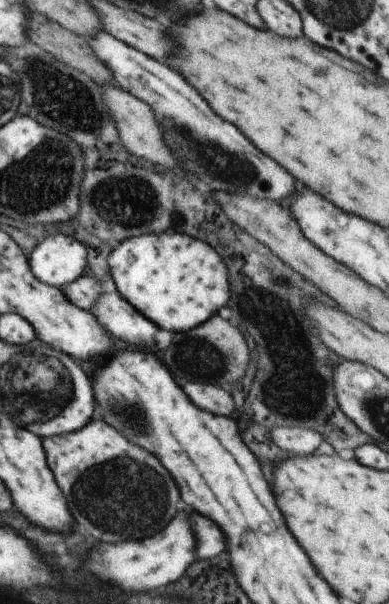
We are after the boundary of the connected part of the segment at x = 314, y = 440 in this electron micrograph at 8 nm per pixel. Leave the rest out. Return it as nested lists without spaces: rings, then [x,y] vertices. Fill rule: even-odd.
[[[277,428],[273,430],[273,440],[283,450],[305,456],[313,454],[323,444],[324,438],[320,432],[311,428]]]

